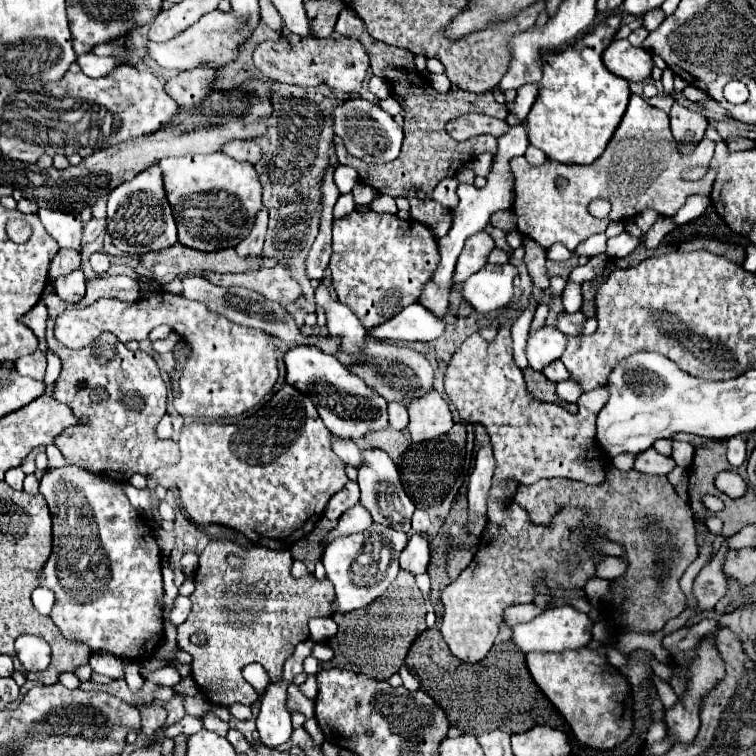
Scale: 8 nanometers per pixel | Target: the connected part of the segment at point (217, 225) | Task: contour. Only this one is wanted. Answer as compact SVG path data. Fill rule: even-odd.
M224 152L186 154L160 160L168 202L178 224L178 242L194 250L224 250L242 242L262 208L262 186L250 162L238 162Z

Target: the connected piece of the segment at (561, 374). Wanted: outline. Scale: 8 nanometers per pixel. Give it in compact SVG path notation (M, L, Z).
M554 360L554 362L548 364L542 372L544 372L544 374L548 376L548 380L552 380L552 382L562 382L562 380L568 380L568 378L570 378L570 374L568 374L566 366L562 364L562 360Z

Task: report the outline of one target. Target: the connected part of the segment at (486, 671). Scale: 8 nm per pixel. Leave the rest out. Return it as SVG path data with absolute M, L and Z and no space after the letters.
M438 626L426 628L410 646L406 656L406 668L412 676L420 680L420 690L432 696L446 712L448 722L464 734L478 736L490 730L520 734L534 726L554 724L554 718L554 726L568 732L564 716L536 686L528 672L526 656L512 640L494 644L484 660L470 664L452 656Z

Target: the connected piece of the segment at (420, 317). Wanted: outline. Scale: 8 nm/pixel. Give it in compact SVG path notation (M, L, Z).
M422 304L406 306L392 320L368 330L378 340L408 340L408 342L430 342L444 334L446 322Z

